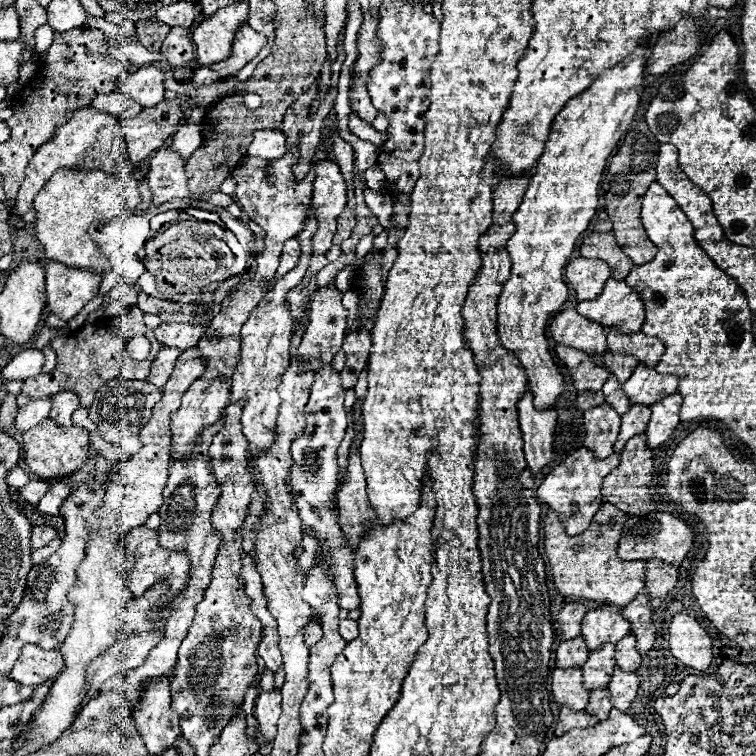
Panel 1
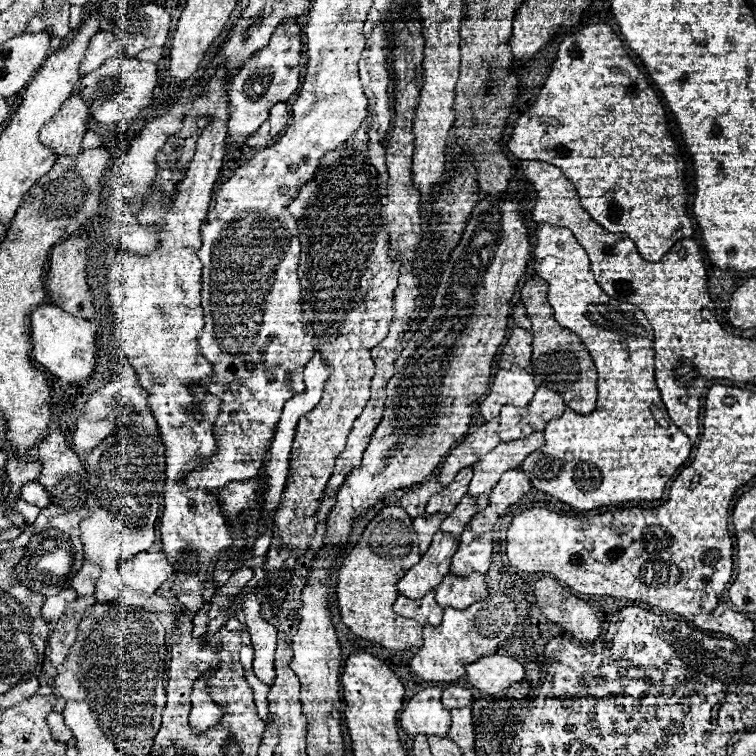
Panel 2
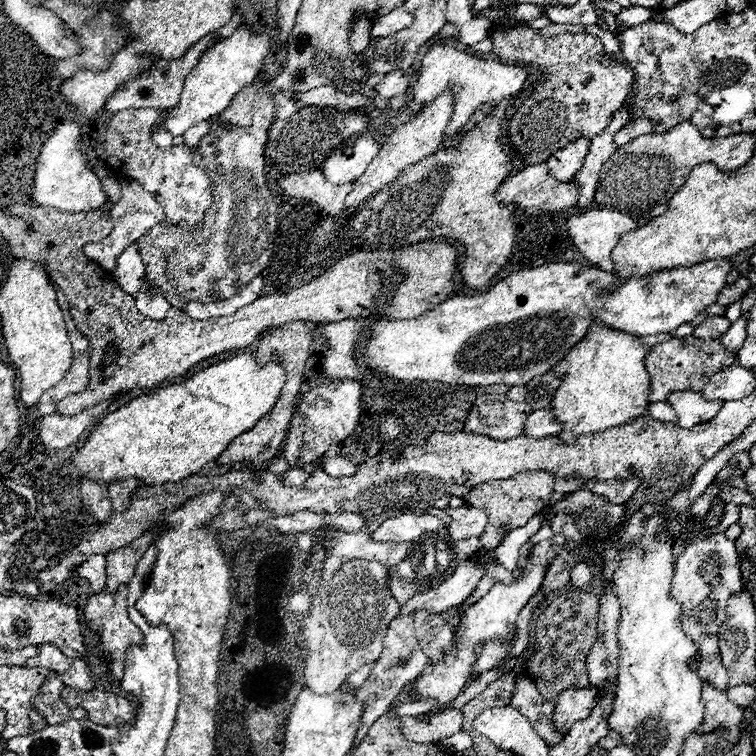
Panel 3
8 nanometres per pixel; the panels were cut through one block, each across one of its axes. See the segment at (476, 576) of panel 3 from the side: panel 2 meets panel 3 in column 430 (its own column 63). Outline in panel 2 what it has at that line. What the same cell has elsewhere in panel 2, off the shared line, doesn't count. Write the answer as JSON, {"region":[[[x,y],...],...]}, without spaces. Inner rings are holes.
{"region":[[[74,588],[62,590],[62,592],[56,594],[56,596],[48,596],[48,598],[44,600],[44,606],[42,606],[42,616],[44,616],[48,622],[56,622],[56,620],[64,614],[66,606],[68,606],[70,602],[74,602],[74,600],[76,600],[76,590],[74,590]]]}

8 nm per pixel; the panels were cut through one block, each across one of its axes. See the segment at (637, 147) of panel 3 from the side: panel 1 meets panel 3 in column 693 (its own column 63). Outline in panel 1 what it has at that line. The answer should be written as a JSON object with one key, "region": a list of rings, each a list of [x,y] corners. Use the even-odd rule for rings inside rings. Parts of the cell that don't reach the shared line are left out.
{"region":[[[80,108],[78,112],[74,112],[72,114],[72,118],[66,122],[66,124],[62,124],[56,132],[54,132],[54,136],[52,136],[52,140],[50,142],[46,142],[46,144],[42,144],[38,150],[36,150],[36,154],[34,154],[34,158],[30,160],[30,164],[28,164],[28,168],[26,168],[26,178],[24,178],[24,182],[22,182],[22,186],[20,186],[20,192],[18,192],[18,196],[16,196],[16,214],[26,214],[26,212],[30,212],[32,210],[32,202],[34,202],[34,196],[42,190],[42,186],[52,178],[52,174],[56,172],[56,170],[60,170],[60,168],[78,168],[78,170],[100,170],[100,172],[106,172],[106,174],[132,174],[132,162],[128,160],[128,156],[126,156],[126,140],[124,140],[124,134],[122,134],[122,130],[120,130],[120,120],[119,124],[116,118],[112,118],[110,114],[104,114],[104,112],[100,112],[100,110],[94,110],[94,108]]]}

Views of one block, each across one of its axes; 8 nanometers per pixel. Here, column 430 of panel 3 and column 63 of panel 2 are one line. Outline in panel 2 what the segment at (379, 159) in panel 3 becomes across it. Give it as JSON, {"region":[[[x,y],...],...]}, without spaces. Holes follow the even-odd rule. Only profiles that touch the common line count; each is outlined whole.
{"region":[[[70,96],[60,106],[58,114],[50,118],[48,126],[42,126],[40,138],[46,146],[52,146],[58,156],[78,156],[82,150],[82,136],[88,130],[90,104],[80,96]]]}

